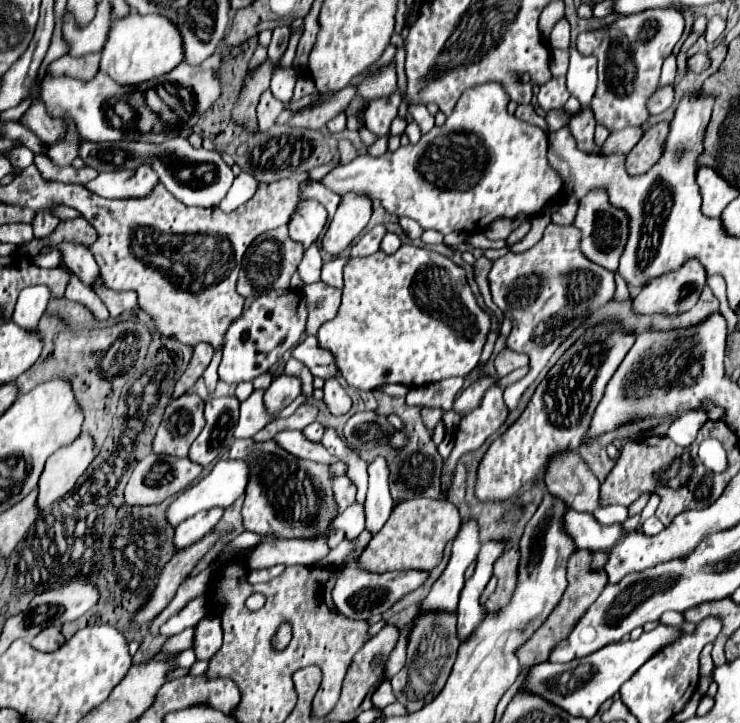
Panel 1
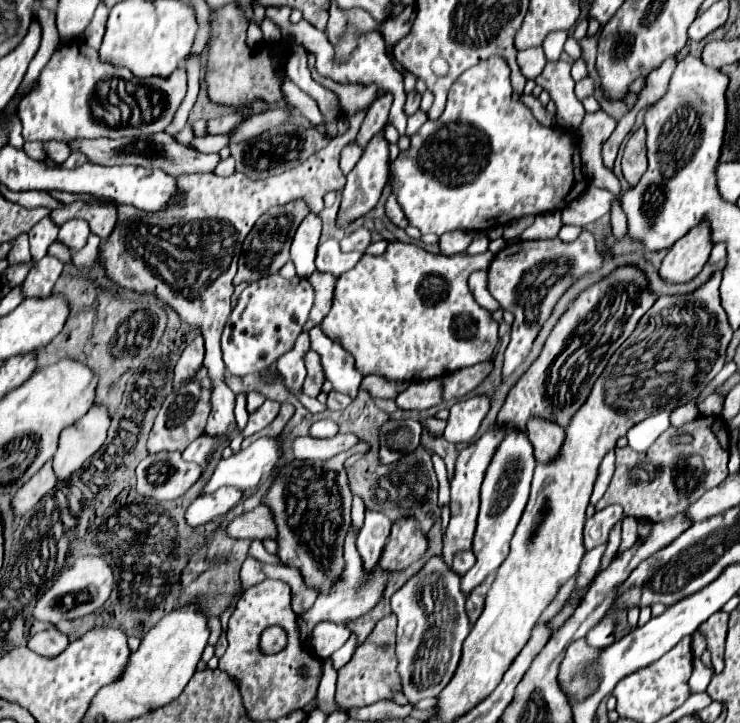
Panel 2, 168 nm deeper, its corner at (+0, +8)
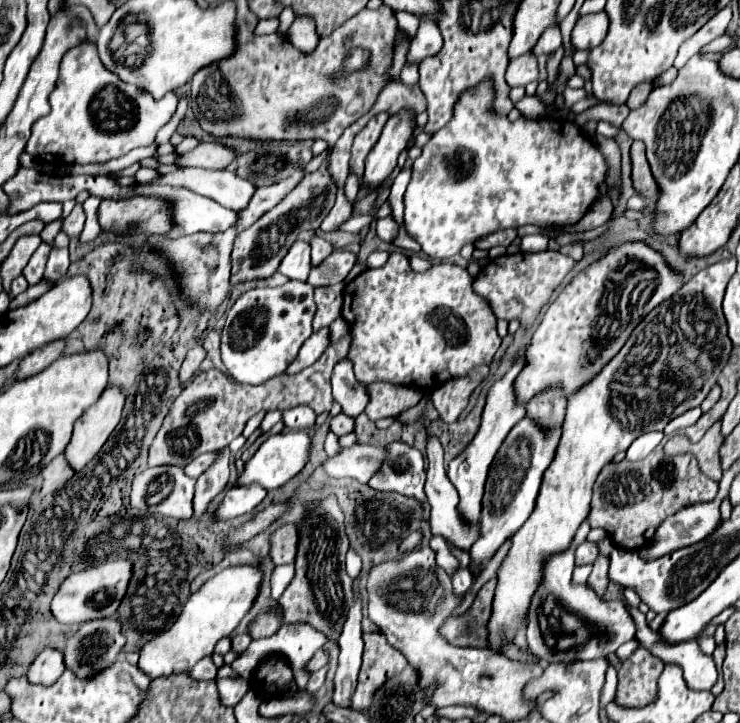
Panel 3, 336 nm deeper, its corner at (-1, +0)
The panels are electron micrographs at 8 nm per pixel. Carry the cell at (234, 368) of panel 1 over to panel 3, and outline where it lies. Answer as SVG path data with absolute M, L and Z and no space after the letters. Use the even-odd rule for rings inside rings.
M294 280L294 282L286 282L284 286L278 286L278 288L258 286L254 290L244 292L234 302L234 306L228 310L226 326L222 330L220 350L222 350L222 362L228 370L228 374L240 384L254 384L254 386L282 374L288 368L288 364L298 356L298 350L304 344L304 340L312 334L314 312L316 312L314 288L306 282Z

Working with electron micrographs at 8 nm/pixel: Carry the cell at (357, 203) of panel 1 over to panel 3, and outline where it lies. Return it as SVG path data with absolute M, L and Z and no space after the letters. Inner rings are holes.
M400 110L398 114L392 114L388 118L380 140L366 158L364 184L368 188L372 186L372 190L378 190L382 180L390 176L390 172L396 168L400 152L408 148L414 128L416 128L416 114L412 110Z

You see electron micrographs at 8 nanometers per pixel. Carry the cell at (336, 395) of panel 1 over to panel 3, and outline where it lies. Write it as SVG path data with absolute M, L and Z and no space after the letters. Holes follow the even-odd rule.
M338 414L336 418L330 420L330 430L336 434L336 436L344 436L344 434L350 434L354 430L354 420L346 414Z

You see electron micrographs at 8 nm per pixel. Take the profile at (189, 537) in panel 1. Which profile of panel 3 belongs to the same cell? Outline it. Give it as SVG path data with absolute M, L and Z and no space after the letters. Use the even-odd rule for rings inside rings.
M236 484L226 492L216 516L226 520L226 518L248 514L264 500L264 496L266 490L258 484Z

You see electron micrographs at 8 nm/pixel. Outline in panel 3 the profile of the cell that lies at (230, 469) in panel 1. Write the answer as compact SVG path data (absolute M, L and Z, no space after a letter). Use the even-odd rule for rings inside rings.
M284 430L276 436L270 436L258 450L256 454L246 462L244 472L240 474L238 482L240 484L250 484L250 482L258 482L262 488L266 490L276 490L280 486L284 486L288 480L292 480L296 474L302 472L302 468L308 464L310 460L310 446L312 440L306 434L306 430Z

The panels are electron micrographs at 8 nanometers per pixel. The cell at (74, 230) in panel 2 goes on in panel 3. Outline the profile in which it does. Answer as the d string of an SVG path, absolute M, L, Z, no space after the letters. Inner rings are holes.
M76 204L76 206L72 208L72 212L70 212L70 216L64 218L62 230L64 230L68 236L80 236L82 228L84 228L84 220L86 220L84 210L82 210L80 204Z

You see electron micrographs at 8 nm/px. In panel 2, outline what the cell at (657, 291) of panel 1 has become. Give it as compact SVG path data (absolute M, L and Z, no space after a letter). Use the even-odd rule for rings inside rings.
M701 222L681 240L677 240L661 262L659 276L671 284L691 282L707 264L713 242L709 238L709 224Z

